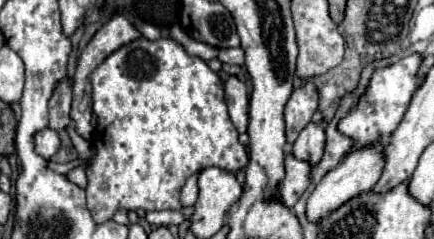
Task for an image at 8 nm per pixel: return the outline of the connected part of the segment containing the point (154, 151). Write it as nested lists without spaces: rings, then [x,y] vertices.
[[[139,37],[123,45],[93,71],[91,87],[97,127],[91,139],[95,155],[85,163],[85,193],[87,209],[97,223],[109,221],[119,209],[181,209],[179,191],[187,177],[207,167],[237,173],[249,161],[245,147],[239,143],[239,133],[227,113],[223,81],[203,59],[187,55],[187,51],[173,39],[161,37],[157,41],[149,41]]]

